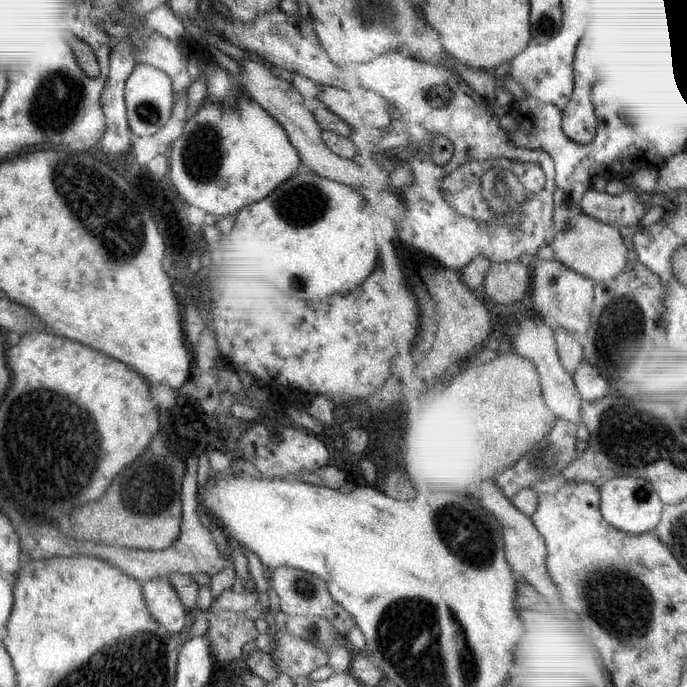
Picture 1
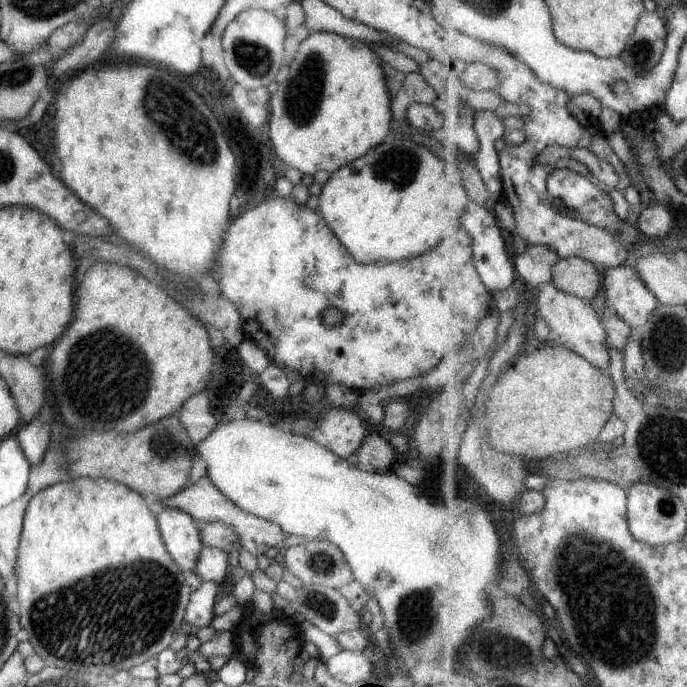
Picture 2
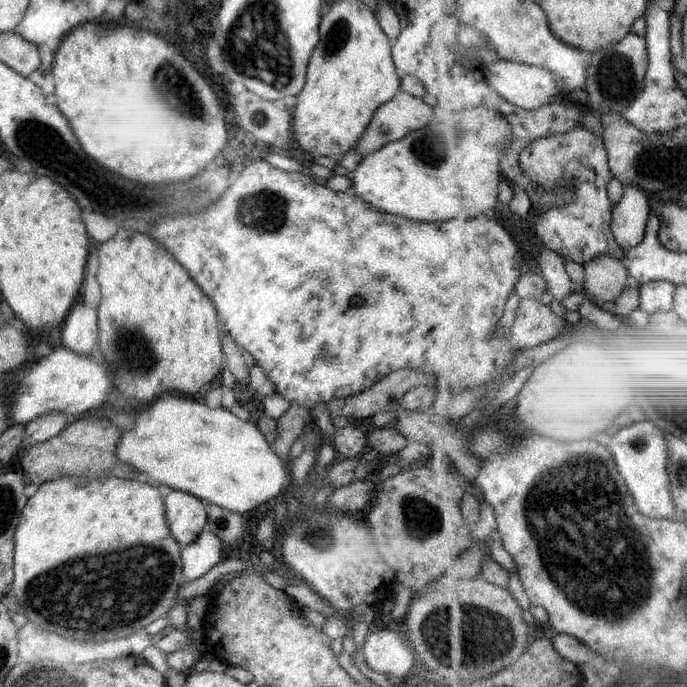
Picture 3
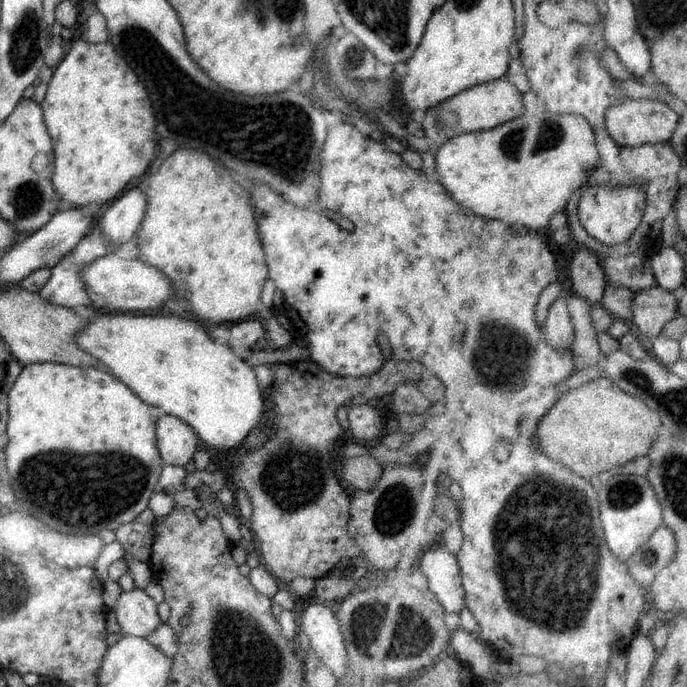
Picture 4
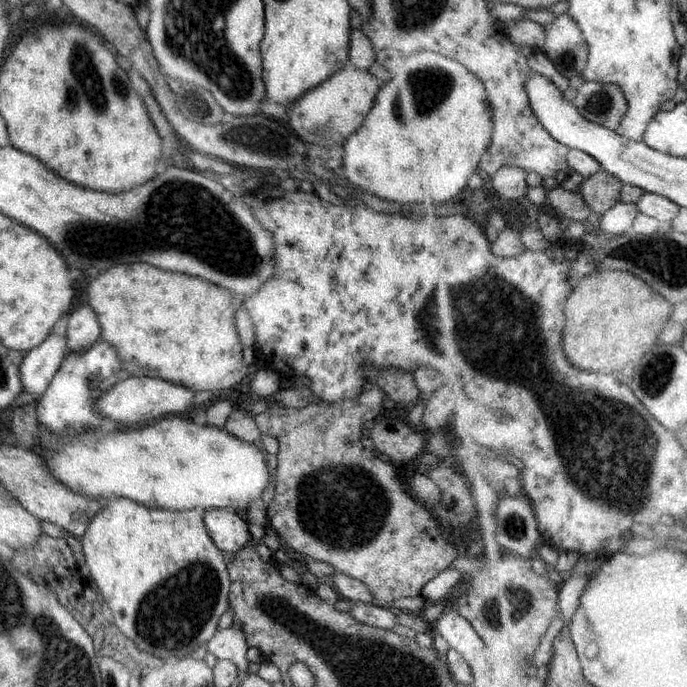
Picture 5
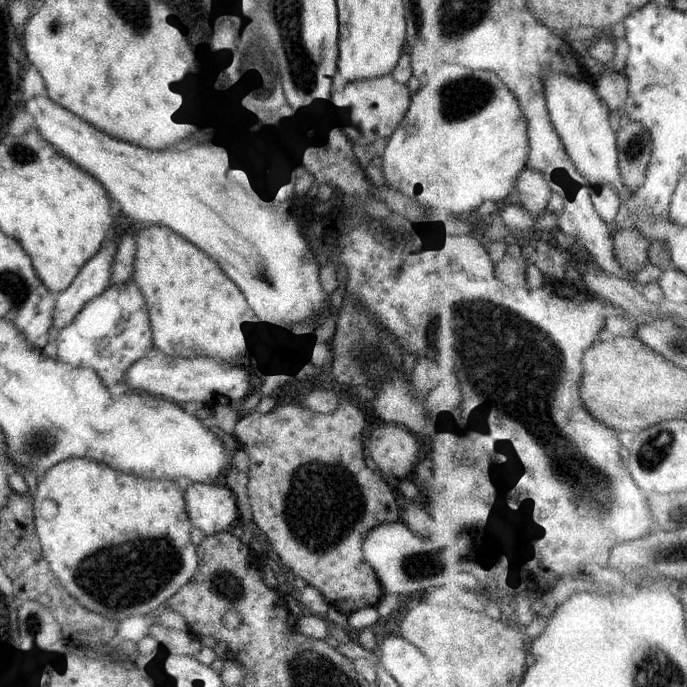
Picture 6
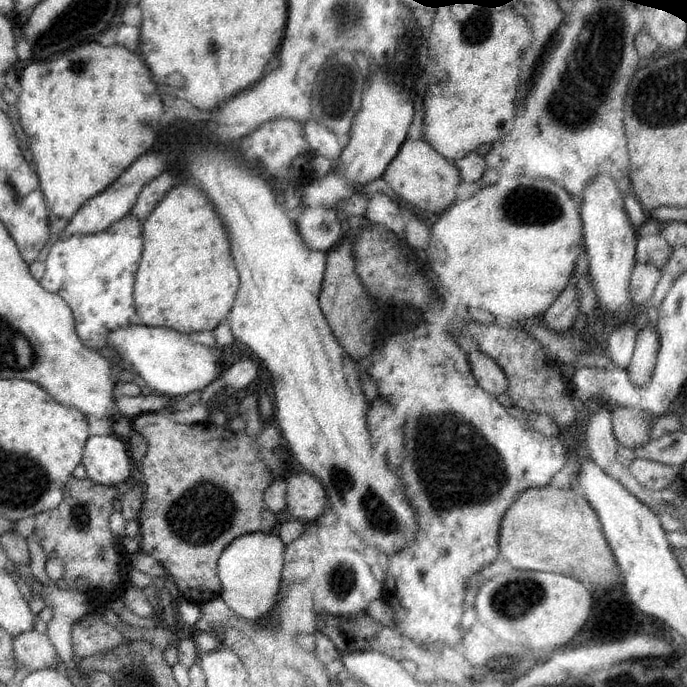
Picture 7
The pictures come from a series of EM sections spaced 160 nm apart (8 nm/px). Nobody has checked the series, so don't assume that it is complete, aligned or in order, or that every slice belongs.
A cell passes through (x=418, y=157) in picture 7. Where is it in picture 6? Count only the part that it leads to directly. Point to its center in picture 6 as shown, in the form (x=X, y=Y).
(x=364, y=111)

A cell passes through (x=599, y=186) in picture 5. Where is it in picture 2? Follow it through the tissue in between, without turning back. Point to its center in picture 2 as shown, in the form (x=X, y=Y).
(x=578, y=277)

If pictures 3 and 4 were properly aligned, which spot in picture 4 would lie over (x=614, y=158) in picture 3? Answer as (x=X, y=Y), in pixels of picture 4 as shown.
(x=681, y=206)

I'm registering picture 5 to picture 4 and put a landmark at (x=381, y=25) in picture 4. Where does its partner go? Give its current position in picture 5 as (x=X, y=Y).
(x=212, y=76)

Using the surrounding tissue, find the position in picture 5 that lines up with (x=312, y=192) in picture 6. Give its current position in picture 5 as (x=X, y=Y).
(x=287, y=191)

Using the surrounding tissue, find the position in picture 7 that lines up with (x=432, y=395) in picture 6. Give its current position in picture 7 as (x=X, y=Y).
(x=358, y=463)

